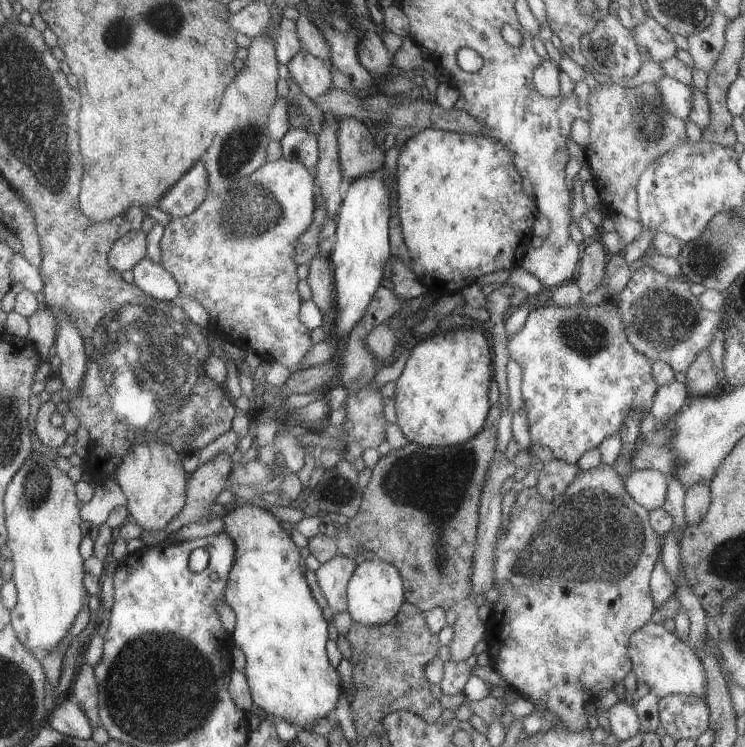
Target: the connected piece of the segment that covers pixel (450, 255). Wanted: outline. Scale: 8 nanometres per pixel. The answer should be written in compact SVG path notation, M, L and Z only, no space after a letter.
M441 129L417 131L400 146L396 161L395 177L397 214L399 215L401 236L411 258L414 275L430 294L438 296L459 293L463 288L471 285L476 278L483 276L483 274L489 274L489 272L495 272L496 270L511 271L519 266L525 251L530 249L531 224L533 224L533 220L535 220L535 216L538 213L537 206L535 206L535 198L524 193L521 186L521 176L519 176L519 172L517 172L513 160L511 160L511 152L507 148L503 148L503 144L495 140L495 138L469 133L457 134Z

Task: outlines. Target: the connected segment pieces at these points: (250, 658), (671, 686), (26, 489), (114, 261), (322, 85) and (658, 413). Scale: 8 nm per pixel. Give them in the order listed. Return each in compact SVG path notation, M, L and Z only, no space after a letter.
M238 499L232 512L221 517L225 532L235 544L235 560L231 564L227 584L223 588L223 600L235 616L232 644L243 652L243 676L249 686L253 708L273 714L290 722L298 729L309 729L315 720L332 716L339 694L343 692L337 670L329 663L325 642L333 636L332 627L325 623L321 610L305 581L307 567L290 534L281 528L281 522L266 509Z
M649 620L641 628L638 628L627 640L627 658L631 662L631 670L637 682L644 682L649 687L649 693L657 698L669 694L685 694L685 696L699 696L705 699L705 672L699 658L695 656L693 649L684 642L681 642L673 632L668 632L661 623L653 623Z
M32 449L19 470L11 476L3 496L4 524L7 530L6 547L11 552L13 564L11 579L17 594L17 602L10 610L10 624L15 636L38 660L59 646L59 642L65 638L77 612L81 610L83 602L87 599L85 598L87 591L83 586L84 558L81 558L78 549L82 538L79 531L82 520L77 509L74 483L65 472L55 466L53 460Z
M138 226L134 230L129 230L111 245L107 253L109 266L121 273L124 270L131 270L137 262L146 257L146 244L146 235L143 230Z
M297 51L287 62L286 67L301 93L309 100L314 101L333 88L329 72L330 64L311 56L308 52Z
M673 380L657 387L653 394L650 412L653 414L653 418L663 426L667 418L671 418L675 412L681 411L689 397L687 386Z

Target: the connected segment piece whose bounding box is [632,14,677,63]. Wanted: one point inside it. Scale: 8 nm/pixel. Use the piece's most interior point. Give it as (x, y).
(659, 43)

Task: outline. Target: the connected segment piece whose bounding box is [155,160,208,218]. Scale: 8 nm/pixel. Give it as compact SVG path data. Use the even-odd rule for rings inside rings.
M199 160L159 198L155 207L171 218L187 216L203 202L207 190L207 172Z

